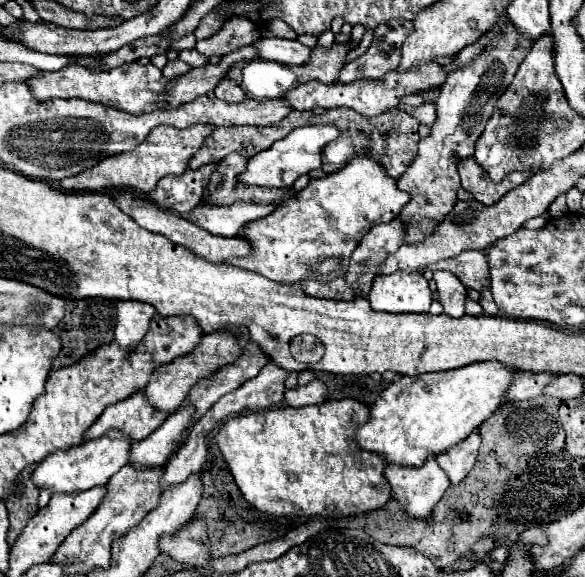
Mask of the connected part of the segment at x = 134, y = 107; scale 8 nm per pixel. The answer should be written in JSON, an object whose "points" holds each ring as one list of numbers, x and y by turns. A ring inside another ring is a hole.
{"points":[[128,62,118,68,106,70,106,72,88,72,88,68,80,68,78,64,70,64,56,72,40,72,38,76,28,78,28,88,36,100,50,100,50,98,80,98,88,102,98,102,108,108,116,108,128,114,144,114,158,108,164,108,164,86,166,80,162,76,162,70,158,70,152,64,140,64,140,62]]}

